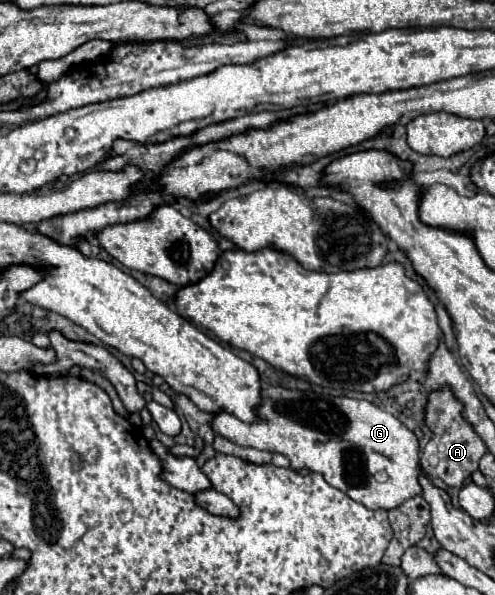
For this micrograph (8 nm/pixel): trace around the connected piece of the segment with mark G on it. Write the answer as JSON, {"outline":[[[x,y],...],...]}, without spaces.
{"outline":[[[263,387],[261,401],[257,407],[255,423],[243,423],[235,415],[227,411],[219,411],[211,419],[211,427],[215,435],[229,439],[241,447],[253,447],[269,453],[281,453],[291,461],[293,471],[309,469],[317,471],[325,477],[329,485],[347,493],[353,501],[365,505],[367,509],[395,509],[407,499],[421,493],[421,485],[417,475],[423,473],[419,467],[419,443],[417,437],[391,413],[371,405],[363,399],[349,397],[321,397],[311,391],[291,391],[285,387]]]}

